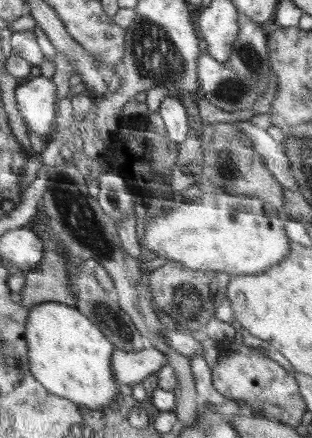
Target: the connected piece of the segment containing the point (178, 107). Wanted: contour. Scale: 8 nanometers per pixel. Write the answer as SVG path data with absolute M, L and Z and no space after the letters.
M166 96L162 99L162 103L160 103L158 113L160 113L164 120L167 129L166 135L177 146L180 146L192 129L184 103L176 99L176 97Z

